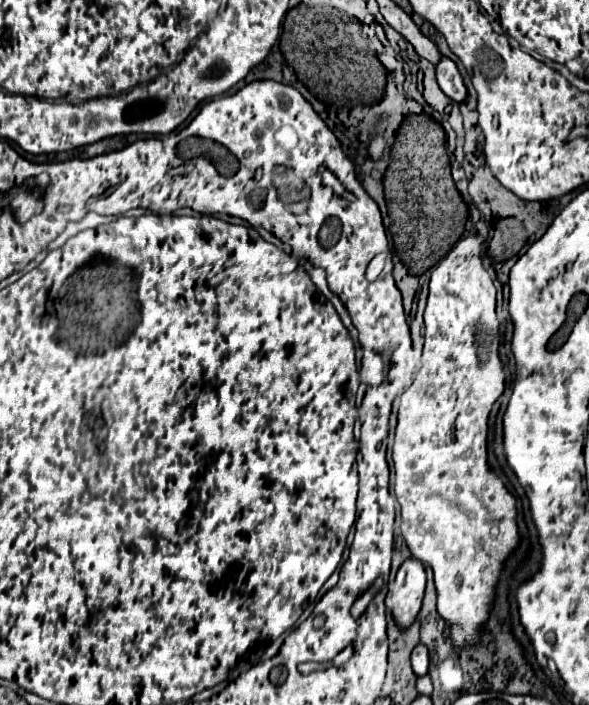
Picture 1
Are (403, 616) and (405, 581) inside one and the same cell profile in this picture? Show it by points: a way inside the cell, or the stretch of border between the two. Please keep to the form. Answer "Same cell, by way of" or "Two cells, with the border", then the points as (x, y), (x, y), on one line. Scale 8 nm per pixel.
Same cell, by way of (400, 596)

